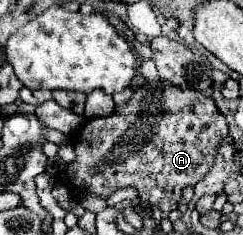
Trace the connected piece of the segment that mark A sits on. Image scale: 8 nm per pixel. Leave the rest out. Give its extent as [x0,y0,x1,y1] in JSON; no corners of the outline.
[66,81,226,217]

